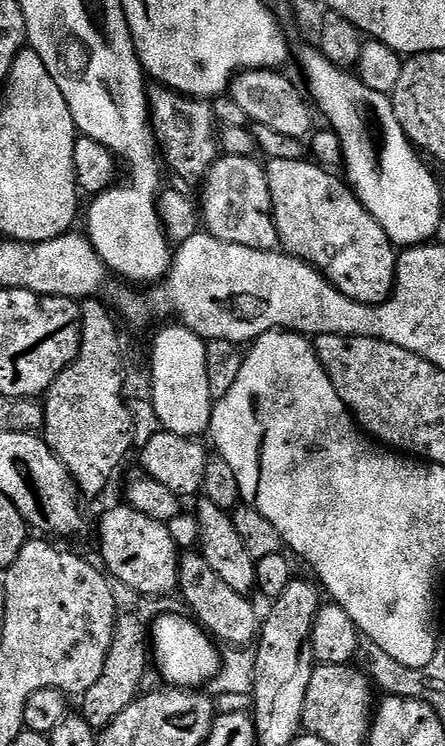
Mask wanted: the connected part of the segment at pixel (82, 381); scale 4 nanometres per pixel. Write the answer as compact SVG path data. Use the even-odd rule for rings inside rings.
M89 298L80 304L82 314L82 338L80 349L74 358L58 374L46 395L43 397L44 426L42 438L52 448L52 452L68 471L73 482L85 497L100 496L104 487L112 480L112 475L120 468L120 463L134 448L132 438L132 410L129 401L124 401L124 344L120 341L120 328L116 325L117 317L113 309L103 304L103 299Z

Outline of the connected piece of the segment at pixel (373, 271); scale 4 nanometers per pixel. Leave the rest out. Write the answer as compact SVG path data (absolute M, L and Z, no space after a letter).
M307 159L268 160L266 171L272 195L272 213L280 235L280 248L290 256L315 264L335 288L342 290L342 294L346 294L348 298L354 298L354 302L380 304L388 299L396 285L398 248L384 233L382 226L374 222L351 187L341 177L340 181L329 169Z

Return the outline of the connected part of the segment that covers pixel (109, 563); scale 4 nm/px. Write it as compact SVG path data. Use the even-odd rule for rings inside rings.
M120 502L100 520L100 556L104 559L103 567L113 581L121 580L128 588L141 592L144 596L164 596L167 592L175 593L180 582L180 557L174 538L170 538L167 524L154 518L146 518L146 514L138 514L138 510L129 508L127 503Z

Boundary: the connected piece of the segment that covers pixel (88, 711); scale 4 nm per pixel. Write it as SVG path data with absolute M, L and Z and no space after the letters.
M121 611L116 618L114 626L114 638L110 650L106 654L106 666L102 666L102 678L90 686L82 697L84 709L82 715L84 721L93 730L106 727L126 706L130 706L141 695L140 683L144 680L144 671L150 668L150 628L147 623L143 624L132 612Z

